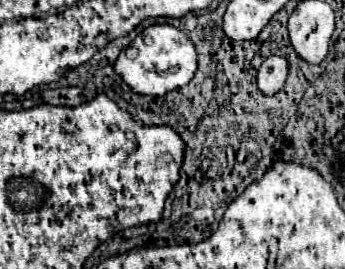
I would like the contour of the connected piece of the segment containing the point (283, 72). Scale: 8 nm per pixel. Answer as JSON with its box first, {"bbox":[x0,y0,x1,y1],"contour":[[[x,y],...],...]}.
{"bbox":[257,57,289,95],"contour":[[[267,57],[259,71],[257,71],[257,87],[263,95],[275,95],[283,89],[285,85],[285,79],[287,79],[287,71],[289,71],[289,65],[287,65],[287,59],[283,57]]]}

